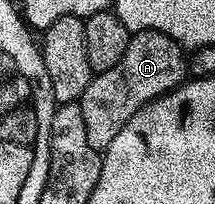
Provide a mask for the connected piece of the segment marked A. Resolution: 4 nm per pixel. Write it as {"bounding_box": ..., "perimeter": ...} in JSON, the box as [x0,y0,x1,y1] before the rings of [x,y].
{"bounding_box":[78,31,189,151],"perimeter":[[[141,31],[131,34],[129,47],[125,47],[125,55],[109,71],[101,71],[92,76],[89,87],[85,87],[78,103],[81,107],[81,115],[85,119],[85,136],[89,138],[89,147],[105,151],[109,143],[113,143],[115,136],[121,132],[121,127],[141,111],[150,101],[156,101],[161,95],[173,91],[182,85],[189,73],[189,57],[183,46],[178,45],[169,35],[161,35],[157,31]]]}

